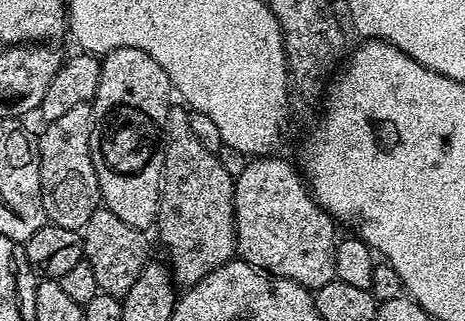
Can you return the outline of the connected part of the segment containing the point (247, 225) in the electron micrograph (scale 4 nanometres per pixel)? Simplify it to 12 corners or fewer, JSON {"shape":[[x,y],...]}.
{"shape":[[272,155],[235,178],[242,260],[309,291],[335,276],[335,225]]}

